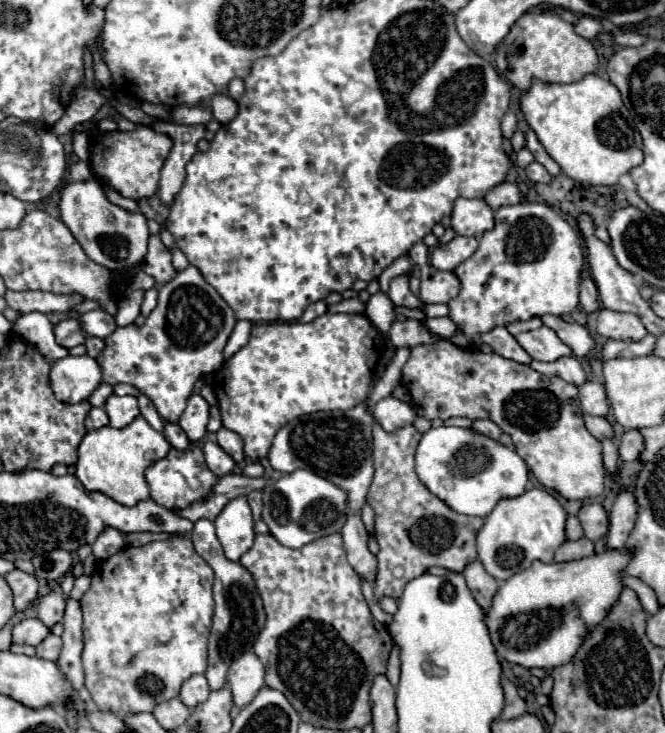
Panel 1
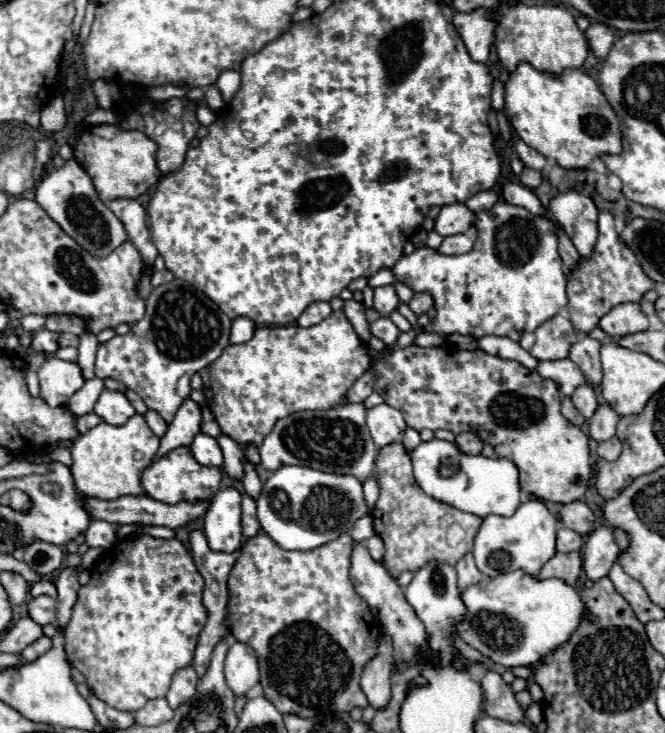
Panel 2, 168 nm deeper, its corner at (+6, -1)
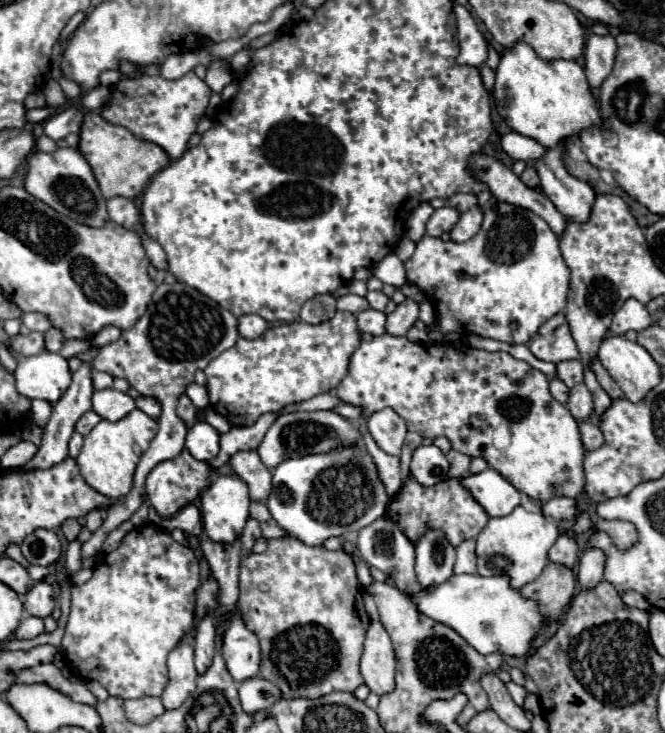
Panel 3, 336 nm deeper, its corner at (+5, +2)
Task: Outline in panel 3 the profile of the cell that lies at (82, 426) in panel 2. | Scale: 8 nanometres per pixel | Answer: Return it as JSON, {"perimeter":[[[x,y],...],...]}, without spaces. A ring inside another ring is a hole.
{"perimeter":[[[88,410],[88,412],[82,414],[82,418],[76,422],[76,430],[78,430],[80,434],[88,434],[100,420],[102,420],[102,418],[100,418],[96,412]]]}

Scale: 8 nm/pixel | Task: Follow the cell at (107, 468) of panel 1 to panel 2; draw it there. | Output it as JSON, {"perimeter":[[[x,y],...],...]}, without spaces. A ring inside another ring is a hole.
{"perimeter":[[[133,415],[125,425],[113,427],[109,423],[101,423],[89,433],[79,435],[71,445],[73,465],[71,473],[75,479],[75,487],[87,495],[103,501],[119,499],[123,495],[141,495],[141,471],[153,461],[159,449],[159,437],[147,427],[141,415]]]}

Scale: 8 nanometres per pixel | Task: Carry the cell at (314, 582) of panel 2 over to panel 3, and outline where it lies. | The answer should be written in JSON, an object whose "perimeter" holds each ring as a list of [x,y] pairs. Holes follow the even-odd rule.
{"perimeter":[[[292,536],[268,540],[266,552],[250,554],[240,562],[238,610],[260,640],[260,676],[270,678],[286,698],[320,698],[338,690],[354,692],[364,682],[358,666],[370,618],[364,610],[364,590],[356,580],[356,566],[346,552],[306,546]]]}

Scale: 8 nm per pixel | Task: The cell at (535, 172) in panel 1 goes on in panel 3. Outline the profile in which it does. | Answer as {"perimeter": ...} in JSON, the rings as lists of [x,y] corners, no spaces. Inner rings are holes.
{"perimeter":[[[530,164],[524,172],[522,172],[522,176],[520,176],[520,180],[528,186],[528,188],[538,188],[538,184],[540,184],[540,178],[538,178],[538,172],[534,170],[534,166]]]}

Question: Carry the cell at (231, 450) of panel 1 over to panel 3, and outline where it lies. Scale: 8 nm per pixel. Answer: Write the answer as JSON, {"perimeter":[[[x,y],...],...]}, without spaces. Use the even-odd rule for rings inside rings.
{"perimeter":[[[256,450],[238,452],[230,458],[232,470],[248,484],[250,498],[254,502],[266,502],[272,486],[272,472],[266,468]]]}

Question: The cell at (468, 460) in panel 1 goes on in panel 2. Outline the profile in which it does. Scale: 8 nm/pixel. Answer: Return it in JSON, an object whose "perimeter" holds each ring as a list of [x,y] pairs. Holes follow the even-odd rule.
{"perimeter":[[[431,439],[423,441],[419,447],[411,451],[413,473],[417,485],[437,501],[443,501],[459,511],[473,513],[477,517],[495,515],[513,515],[517,505],[521,503],[521,487],[519,487],[519,471],[517,465],[503,457],[485,457],[485,455],[469,455],[463,453],[457,443]]]}

